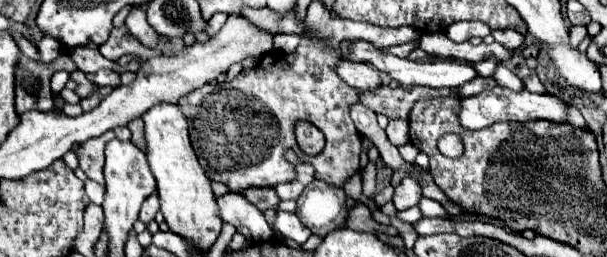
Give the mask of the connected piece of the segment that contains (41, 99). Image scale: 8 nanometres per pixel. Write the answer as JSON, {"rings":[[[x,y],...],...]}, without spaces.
{"rings":[[[20,54],[16,64],[16,110],[18,114],[28,110],[52,110],[50,76],[58,70],[74,72],[76,64],[68,54],[58,56],[52,64],[42,64]]]}

